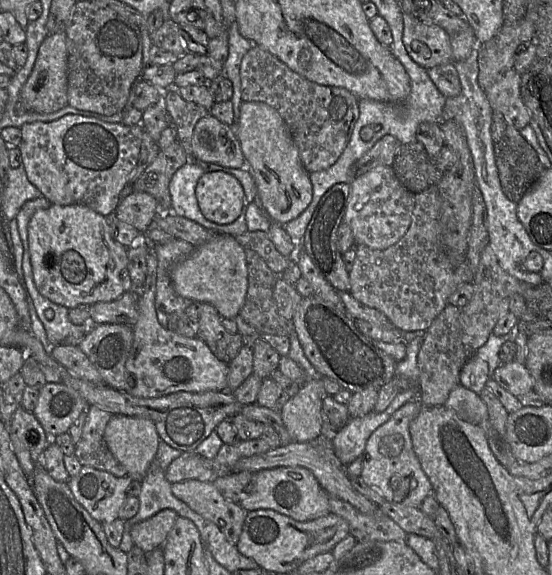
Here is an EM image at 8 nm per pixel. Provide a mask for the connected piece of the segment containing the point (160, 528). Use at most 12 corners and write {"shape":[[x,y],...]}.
{"shape":[[164,509],[130,527],[135,546],[162,547],[179,515]]}

